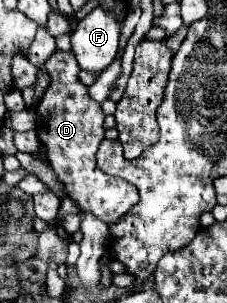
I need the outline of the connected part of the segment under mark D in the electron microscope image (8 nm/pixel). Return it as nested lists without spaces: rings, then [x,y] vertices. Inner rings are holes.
[[[55,51],[47,61],[49,87],[45,89],[35,113],[37,113],[37,135],[41,145],[47,149],[47,161],[63,183],[65,193],[77,203],[79,211],[93,213],[107,225],[115,225],[131,207],[139,203],[139,191],[125,179],[103,173],[95,163],[99,143],[105,139],[105,113],[97,101],[89,97],[89,87],[79,81],[81,67],[73,51]]]

